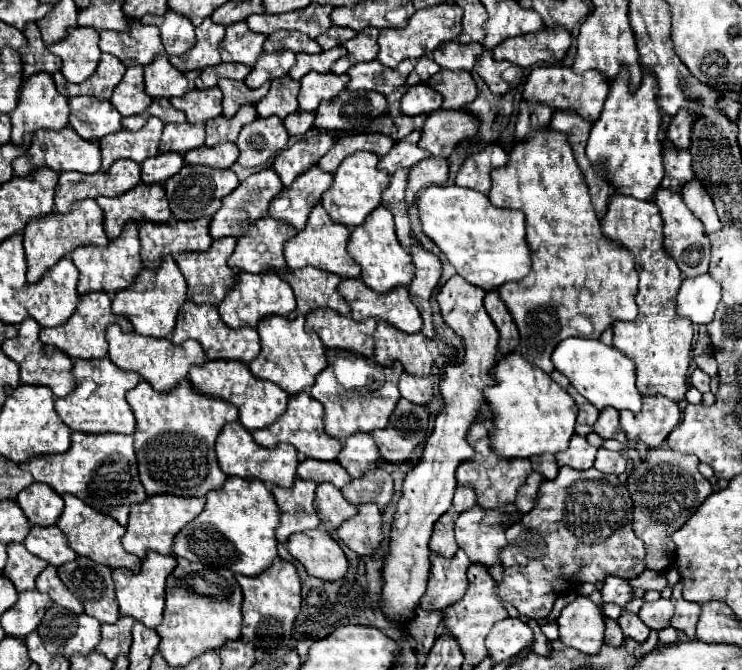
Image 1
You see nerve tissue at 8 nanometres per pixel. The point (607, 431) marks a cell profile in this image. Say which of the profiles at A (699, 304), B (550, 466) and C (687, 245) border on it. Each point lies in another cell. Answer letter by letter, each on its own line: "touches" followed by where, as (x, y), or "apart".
A: apart
B: apart
C: apart

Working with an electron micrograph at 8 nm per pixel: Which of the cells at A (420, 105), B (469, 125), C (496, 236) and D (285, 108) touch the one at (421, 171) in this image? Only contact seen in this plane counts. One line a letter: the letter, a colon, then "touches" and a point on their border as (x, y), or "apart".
A: apart
B: touches (438, 157)
C: touches (424, 189)
D: apart

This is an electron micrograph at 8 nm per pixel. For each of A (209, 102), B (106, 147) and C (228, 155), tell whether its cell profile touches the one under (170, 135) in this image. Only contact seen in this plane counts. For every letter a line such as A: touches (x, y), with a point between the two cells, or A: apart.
A: touches (195, 122)
B: touches (160, 138)
C: touches (193, 148)

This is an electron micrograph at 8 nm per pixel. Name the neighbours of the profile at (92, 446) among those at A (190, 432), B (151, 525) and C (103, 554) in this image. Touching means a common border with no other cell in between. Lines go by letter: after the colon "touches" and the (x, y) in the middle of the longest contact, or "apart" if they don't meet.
A: touches (141, 482)
B: touches (131, 506)
C: touches (95, 510)

